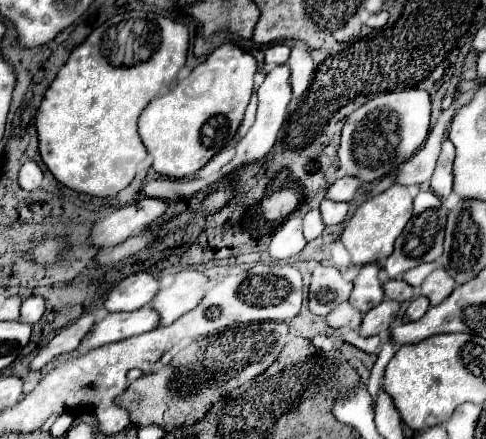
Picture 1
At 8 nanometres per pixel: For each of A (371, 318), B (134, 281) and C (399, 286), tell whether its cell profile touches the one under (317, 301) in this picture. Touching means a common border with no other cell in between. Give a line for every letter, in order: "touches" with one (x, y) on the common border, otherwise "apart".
A: apart
B: apart
C: apart

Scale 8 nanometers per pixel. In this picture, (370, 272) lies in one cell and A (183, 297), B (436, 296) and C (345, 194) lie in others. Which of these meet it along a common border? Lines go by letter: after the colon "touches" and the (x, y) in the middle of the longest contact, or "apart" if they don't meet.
A: apart
B: apart
C: apart

